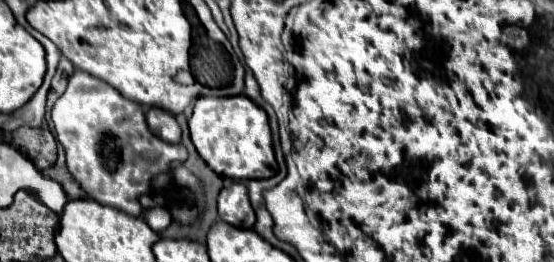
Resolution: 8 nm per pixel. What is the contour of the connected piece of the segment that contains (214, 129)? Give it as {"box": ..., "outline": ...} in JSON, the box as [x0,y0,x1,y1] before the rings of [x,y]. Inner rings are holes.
{"box":[189,95,277,179],"outline":[[[247,95],[199,97],[189,119],[189,131],[195,149],[217,175],[231,179],[267,179],[277,173],[267,113]]]}

